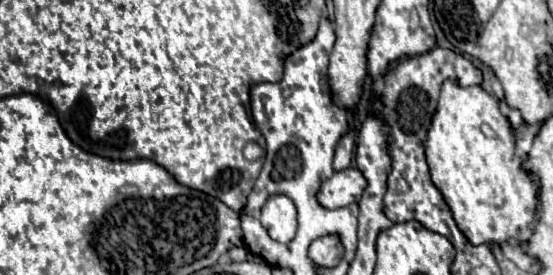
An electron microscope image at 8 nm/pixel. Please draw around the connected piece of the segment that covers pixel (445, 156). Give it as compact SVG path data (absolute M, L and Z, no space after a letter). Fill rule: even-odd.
M447 79L441 85L439 103L431 119L431 127L427 131L425 157L431 171L431 181L449 205L457 227L473 245L493 241L503 243L507 237L517 237L519 231L527 229L533 223L537 183L529 173L521 169L521 159L515 157L515 139L511 135L507 117L499 111L499 105L493 95L489 95L481 85L461 87L455 79ZM487 161L495 161L495 169L489 167L489 177Z

